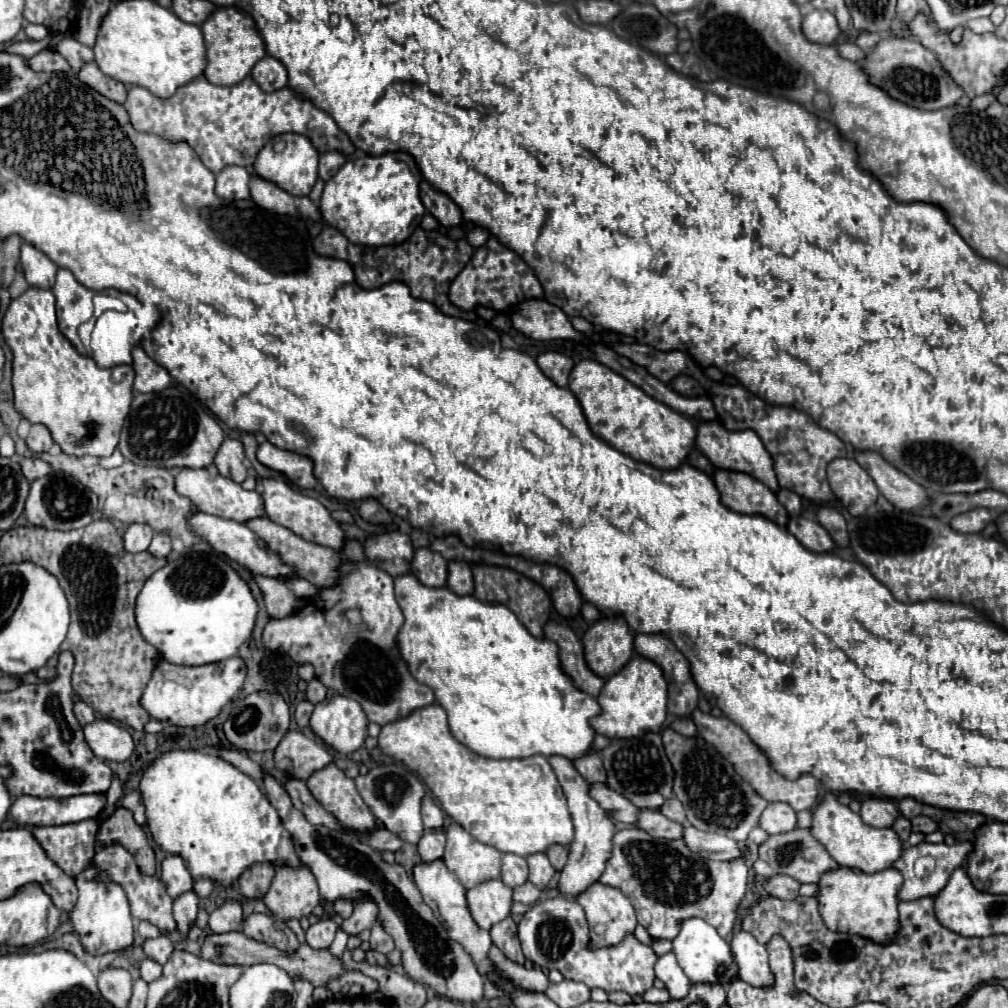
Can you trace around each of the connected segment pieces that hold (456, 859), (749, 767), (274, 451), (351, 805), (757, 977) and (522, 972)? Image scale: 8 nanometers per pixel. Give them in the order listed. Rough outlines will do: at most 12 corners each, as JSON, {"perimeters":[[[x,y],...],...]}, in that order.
{"perimeters":[[[459,824],[443,862],[465,890],[499,878],[501,852]],[[693,712],[701,736],[767,802],[797,812],[819,800],[803,774],[787,780],[745,730],[725,716]],[[271,442],[257,450],[261,464],[299,488],[315,488],[313,462]],[[333,762],[307,788],[345,828],[367,832],[375,816]],[[745,932],[731,936],[739,978],[773,984],[767,950]],[[489,952],[497,976],[521,990],[545,992],[549,978],[543,970],[515,964],[499,952]]]}

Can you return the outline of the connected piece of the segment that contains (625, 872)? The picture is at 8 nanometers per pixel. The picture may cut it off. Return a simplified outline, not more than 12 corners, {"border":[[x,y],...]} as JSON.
{"border":[[617,830],[599,882],[653,938],[739,922],[749,868]]}

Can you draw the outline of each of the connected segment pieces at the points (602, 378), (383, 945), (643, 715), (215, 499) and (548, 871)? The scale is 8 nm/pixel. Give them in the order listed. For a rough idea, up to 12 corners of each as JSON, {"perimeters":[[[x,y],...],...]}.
{"perimeters":[[[595,360],[569,390],[591,432],[671,470],[697,430]],[[379,920],[371,928],[371,950],[389,954],[393,938]],[[633,656],[605,680],[591,728],[607,738],[659,732],[661,668]],[[181,468],[175,490],[197,510],[245,522],[265,516],[257,490]],[[527,856],[529,882],[545,888],[555,874],[547,856]]]}

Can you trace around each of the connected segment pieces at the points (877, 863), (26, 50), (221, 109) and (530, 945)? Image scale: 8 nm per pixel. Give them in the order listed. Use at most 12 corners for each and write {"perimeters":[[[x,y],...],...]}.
{"perimeters":[[[827,792],[811,834],[839,866],[885,870],[903,844]],[[51,38],[11,44],[9,52],[25,58],[51,44]],[[251,76],[171,98],[133,86],[135,130],[189,142],[213,174],[285,132],[355,150],[329,114]],[[575,898],[537,902],[519,922],[527,960],[631,996],[657,954],[633,934],[591,948]]]}

